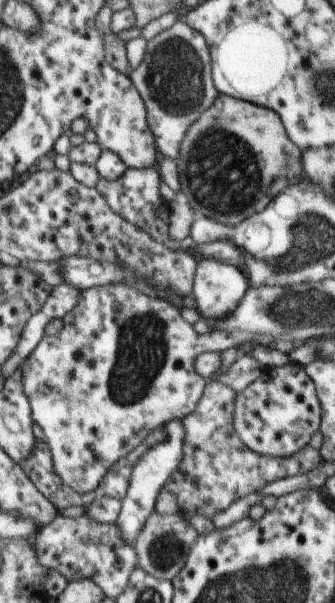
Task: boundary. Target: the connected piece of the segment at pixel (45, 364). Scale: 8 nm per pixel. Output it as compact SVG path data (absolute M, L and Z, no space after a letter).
M121 283L111 284L107 286L98 286L90 289L83 289L78 296L77 304L62 318L63 328L56 335L46 335L39 341L35 350L28 356L24 362L22 370L22 385L25 396L29 399L32 410L32 417L39 426L43 429L44 440L49 445L52 460L54 464L54 472L59 475L62 482L67 484L71 490L81 494L85 492L93 492L107 471L124 456L127 456L135 448L147 438L150 432L161 430L166 423L173 419L182 419L188 414L191 414L204 393L204 388L208 383L200 374L197 374L194 369L196 358L199 358L203 353L221 353L227 348L239 349L247 343L256 343L263 346L274 346L277 340L269 335L259 333L247 333L243 331L228 333L219 329L213 329L210 333L198 334L193 325L187 323L181 317L178 306L175 306L169 301L164 301L159 297L148 295L143 291L132 289L130 286L122 285Z

